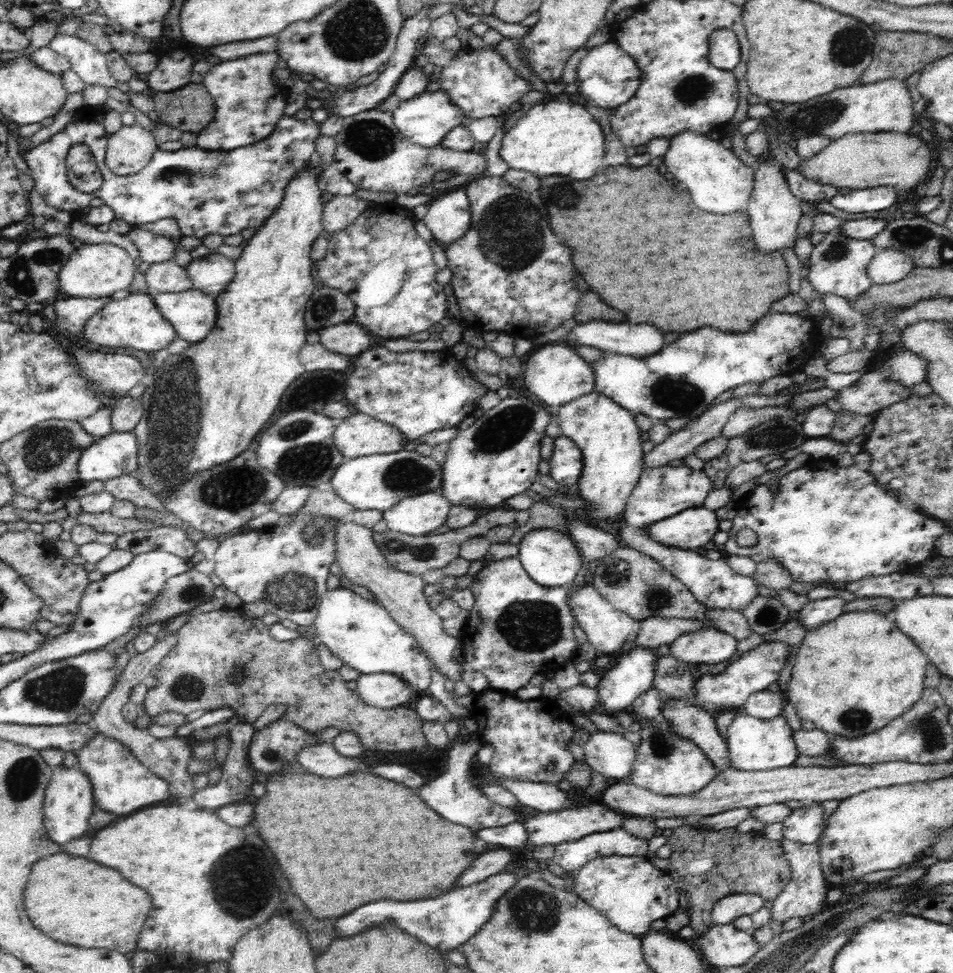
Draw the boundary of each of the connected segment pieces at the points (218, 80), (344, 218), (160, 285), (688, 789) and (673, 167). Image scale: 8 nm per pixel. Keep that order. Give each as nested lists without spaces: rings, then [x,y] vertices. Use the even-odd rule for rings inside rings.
[[[274,52],[249,54],[243,58],[221,61],[206,72],[203,84],[214,99],[216,112],[212,122],[198,133],[198,147],[204,150],[229,151],[262,142],[264,138],[271,136],[278,121],[285,116],[286,100],[288,100],[288,96],[280,92],[280,84],[272,80],[272,70],[276,68],[276,62],[278,54]]]
[[[356,195],[333,196],[323,206],[321,223],[324,234],[332,234],[334,231],[343,229],[371,204]]]
[[[174,260],[151,264],[144,276],[151,295],[161,292],[182,292],[194,286],[188,277],[188,269],[176,264]]]
[[[662,716],[644,721],[640,734],[641,742],[636,746],[636,758],[628,780],[646,790],[663,796],[686,796],[702,790],[719,773],[714,763],[700,749],[700,746],[696,745],[692,739],[678,737],[672,731],[672,725],[668,725],[668,721]]]
[[[691,130],[680,131],[668,139],[670,145],[663,155],[663,162],[668,166],[668,172],[672,172],[676,180],[690,190],[698,208],[714,214],[728,214],[728,210],[746,211],[753,172],[731,149],[725,148],[720,140],[708,137],[708,134]]]

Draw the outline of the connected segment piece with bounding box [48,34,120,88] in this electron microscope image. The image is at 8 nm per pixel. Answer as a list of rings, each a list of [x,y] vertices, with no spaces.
[[[57,34],[48,46],[70,62],[71,70],[80,76],[85,86],[120,88],[119,81],[109,72],[106,54],[98,52],[92,44],[76,35]]]

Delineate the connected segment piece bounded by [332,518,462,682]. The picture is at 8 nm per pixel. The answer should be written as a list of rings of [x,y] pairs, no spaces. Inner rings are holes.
[[[348,518],[344,520],[332,521],[334,524],[332,534],[337,543],[337,563],[346,578],[350,578],[352,583],[357,586],[368,588],[378,604],[382,604],[387,610],[389,617],[402,630],[405,630],[410,636],[414,637],[418,648],[424,657],[428,658],[432,668],[436,668],[442,676],[448,680],[460,682],[462,680],[462,668],[460,662],[454,660],[454,650],[460,648],[461,637],[450,636],[444,633],[442,628],[442,617],[436,610],[428,606],[428,600],[424,596],[426,584],[421,576],[406,574],[392,568],[384,554],[380,551],[378,544],[374,543],[374,532],[372,529],[358,527],[356,523]]]

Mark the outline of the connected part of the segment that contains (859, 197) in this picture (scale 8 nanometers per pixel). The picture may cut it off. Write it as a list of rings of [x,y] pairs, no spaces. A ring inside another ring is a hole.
[[[878,186],[852,190],[848,194],[838,193],[830,203],[844,212],[886,211],[898,202],[898,191],[892,186]]]

